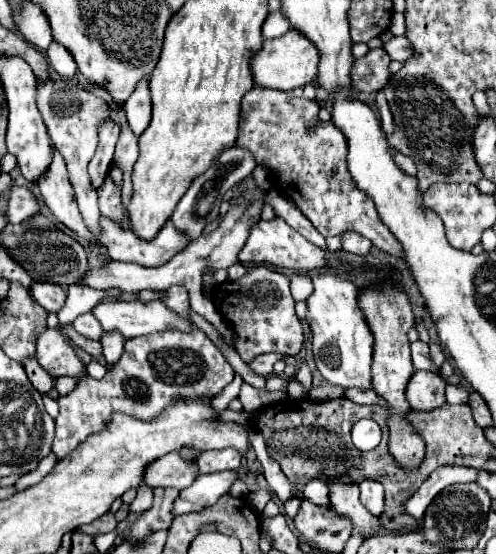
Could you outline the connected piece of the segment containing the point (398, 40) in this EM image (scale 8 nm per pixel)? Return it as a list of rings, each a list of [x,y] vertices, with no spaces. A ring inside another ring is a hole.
[[[393,37],[393,39],[389,39],[385,45],[383,45],[383,49],[387,51],[387,55],[391,57],[391,59],[395,59],[395,61],[405,61],[407,57],[411,57],[411,43],[407,41],[407,37]]]

